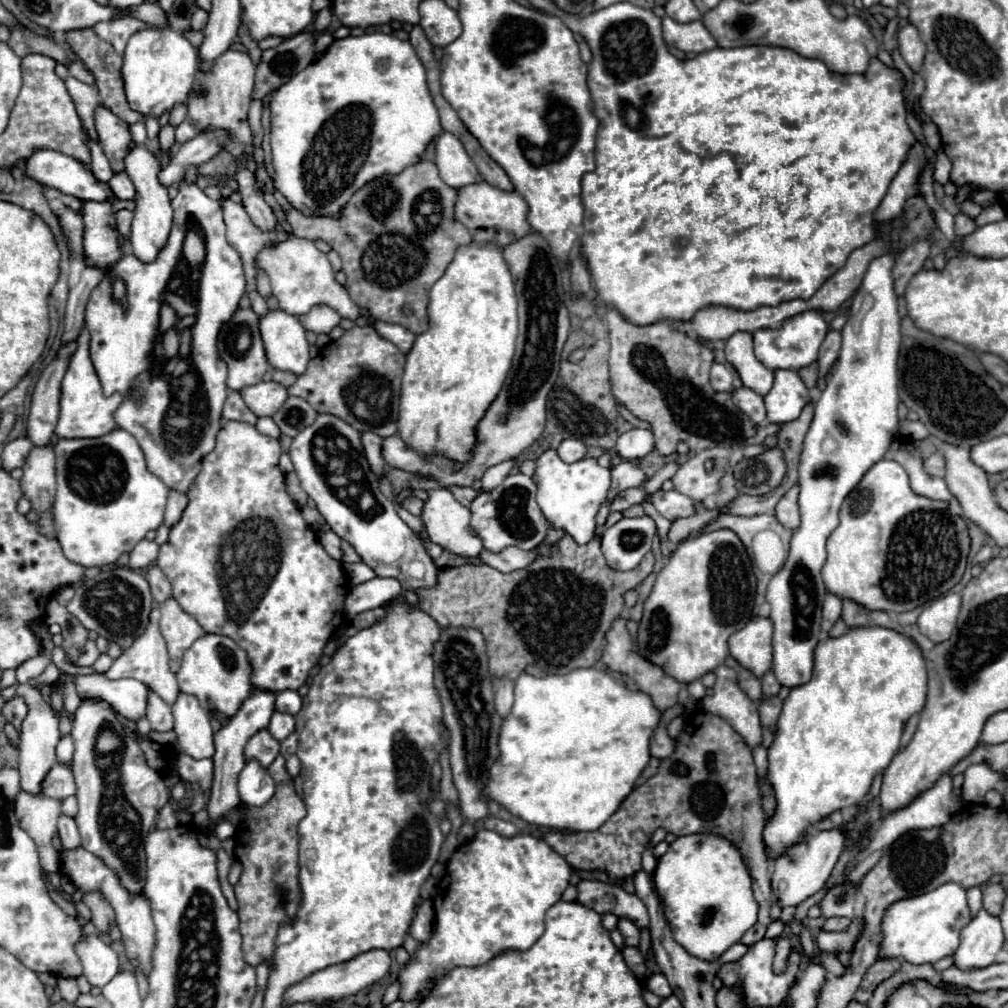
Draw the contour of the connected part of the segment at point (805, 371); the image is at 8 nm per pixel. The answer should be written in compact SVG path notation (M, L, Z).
M812 363L808 367L802 367L798 373L800 373L800 377L802 377L802 381L806 383L808 389L812 389L816 385L816 379L818 379L818 365L816 363Z

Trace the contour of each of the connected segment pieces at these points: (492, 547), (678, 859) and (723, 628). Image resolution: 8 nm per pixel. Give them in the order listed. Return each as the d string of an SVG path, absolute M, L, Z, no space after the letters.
M514 473L504 479L494 491L480 491L470 505L472 511L472 529L482 537L484 549L488 551L502 551L504 547L518 547L524 551L536 549L550 527L542 509L536 503L536 483L532 477L524 473Z
M682 835L670 843L666 855L658 859L654 871L654 885L664 903L664 915L668 927L674 935L674 941L680 943L690 955L702 961L720 959L722 953L738 943L742 935L756 923L758 901L752 891L752 877L744 863L742 853L734 843L722 839L722 835Z
M730 529L700 533L688 537L672 551L666 565L656 577L650 597L644 601L644 617L638 625L638 653L656 663L666 675L690 683L708 671L714 671L728 657L728 637L740 631L752 617L756 577L746 547Z

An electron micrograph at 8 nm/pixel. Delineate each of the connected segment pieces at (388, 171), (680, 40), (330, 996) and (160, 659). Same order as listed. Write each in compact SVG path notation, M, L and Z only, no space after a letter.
M384 33L336 39L310 67L272 93L270 117L274 187L306 217L330 215L338 219L342 207L370 179L396 175L410 167L410 163L420 163L426 147L442 133L438 109L426 85L426 71L414 47L408 41Z
M662 17L662 37L666 45L676 47L684 53L702 53L716 47L716 41L706 31L702 21L678 23L670 17Z
M370 949L370 951L350 959L346 963L326 967L326 969L310 975L310 977L306 977L304 981L292 985L286 991L286 995L284 995L284 1003L292 1005L292 1003L304 1003L304 1001L314 1001L314 1003L334 1003L334 1001L340 1001L340 999L344 999L348 995L354 995L360 989L376 983L378 979L382 979L390 971L390 965L392 965L392 959L390 959L388 951Z
M154 607L150 613L150 625L146 629L144 635L140 635L134 645L130 649L126 649L114 663L112 667L106 671L108 679L122 679L122 677L134 677L138 681L142 681L150 691L154 691L160 699L164 699L168 705L174 705L174 699L178 699L178 683L176 683L176 675L170 671L168 665L168 651L166 651L166 643L164 637L158 631L158 619L160 619L160 611Z

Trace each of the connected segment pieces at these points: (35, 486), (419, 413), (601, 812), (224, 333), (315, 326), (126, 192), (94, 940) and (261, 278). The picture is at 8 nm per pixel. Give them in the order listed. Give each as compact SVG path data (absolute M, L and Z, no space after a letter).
M52 445L32 447L22 471L22 491L32 501L32 509L40 515L38 527L44 535L54 537L54 523L52 523L52 503L56 493L56 479L54 479L54 465L56 455Z
M476 243L460 247L446 273L430 291L428 315L428 331L416 335L412 349L406 355L398 409L398 435L400 439L406 439L410 447L418 447L422 455L446 455L446 459L454 459L454 463L466 463L466 459L470 459L470 447L474 447L474 423L486 415L486 407L490 407L502 389L518 335L516 293L502 251L492 243L484 247Z
M574 669L568 675L532 677L522 673L514 683L514 707L502 721L500 759L490 771L486 797L538 827L596 831L630 795L636 779L648 767L650 739L662 715L650 695L630 691L600 669Z
M238 309L234 313L234 317L220 331L218 349L220 349L220 357L228 365L228 383L226 385L234 391L242 391L244 387L260 383L264 373L270 369L264 347L262 347L260 331L258 331L258 319L260 317L252 309Z
M316 305L316 307L312 307L306 315L300 315L302 327L304 327L306 331L316 333L316 335L320 335L320 333L328 335L328 333L340 323L340 319L342 319L342 317L340 317L334 309L326 307L326 305Z
M116 173L112 179L110 179L110 183L108 183L110 187L112 187L112 191L114 191L114 195L118 197L118 199L122 199L122 201L132 201L134 199L134 185L132 185L132 181L128 179L128 175L126 173Z
M86 935L86 939L78 943L76 951L84 967L84 977L92 987L102 989L120 971L116 953L96 935Z
M256 267L256 279L258 279L258 293L262 297L268 297L270 295L270 281L268 281L268 275L260 267Z

